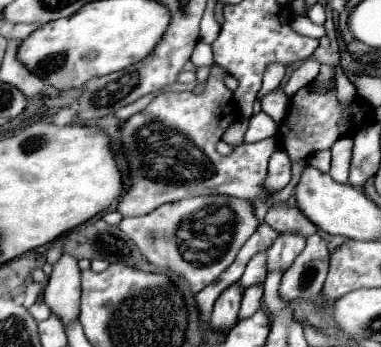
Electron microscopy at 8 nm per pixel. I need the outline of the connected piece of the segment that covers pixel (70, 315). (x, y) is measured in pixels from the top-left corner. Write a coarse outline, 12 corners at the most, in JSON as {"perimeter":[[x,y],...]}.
{"perimeter":[[63,254],[53,266],[45,302],[65,330],[79,318],[77,260]]}

